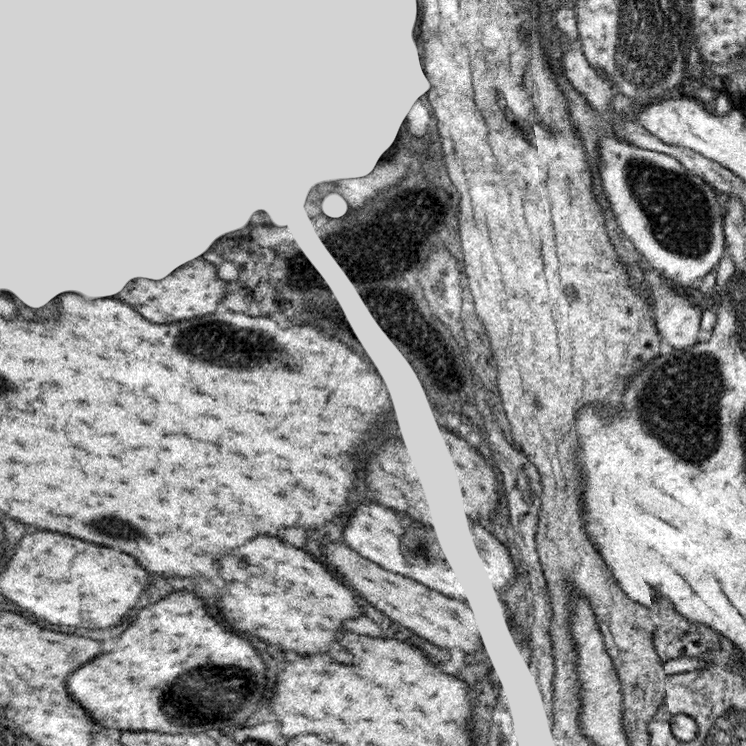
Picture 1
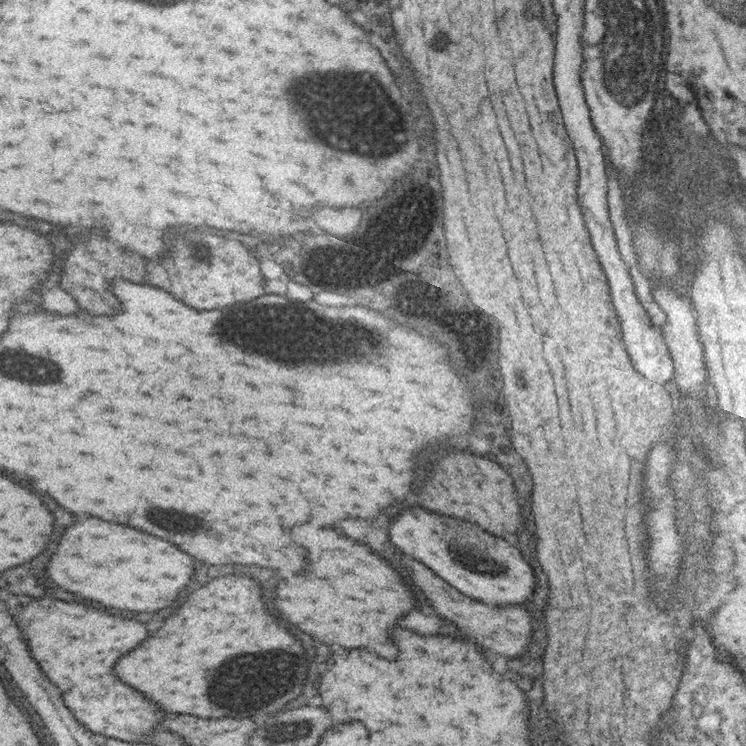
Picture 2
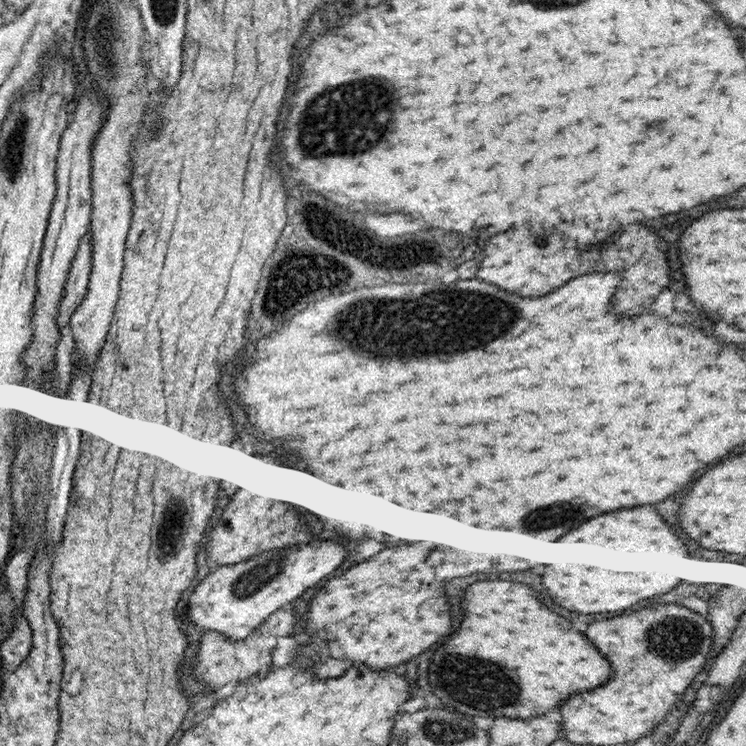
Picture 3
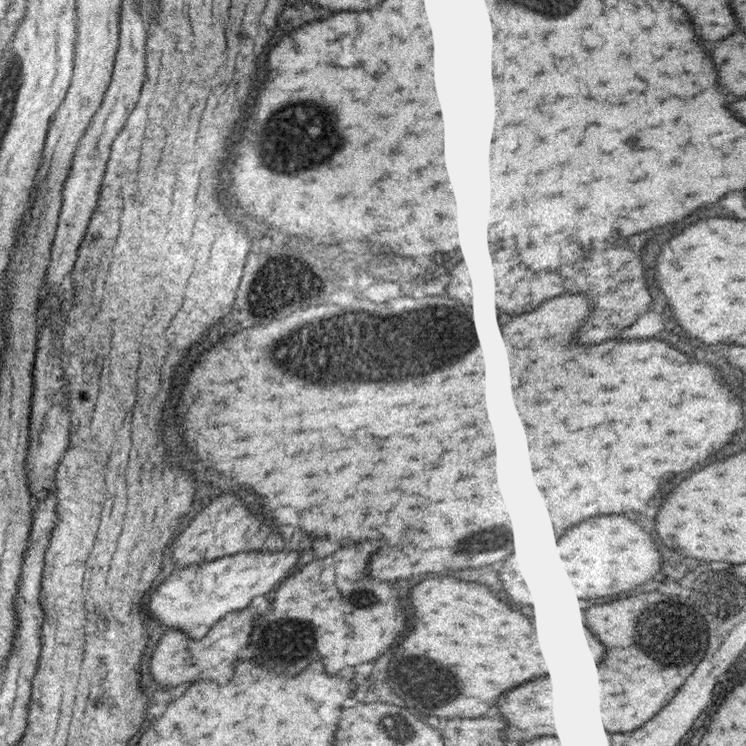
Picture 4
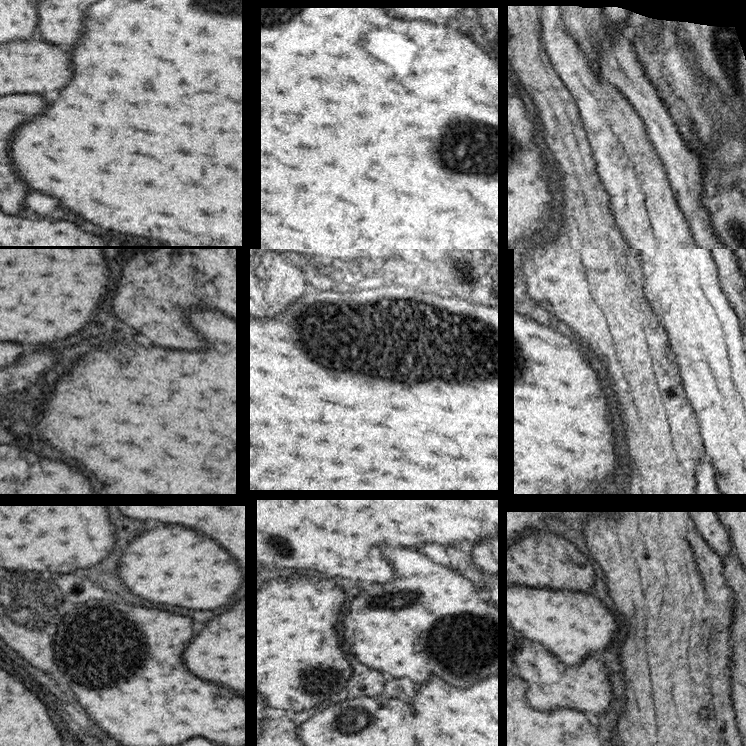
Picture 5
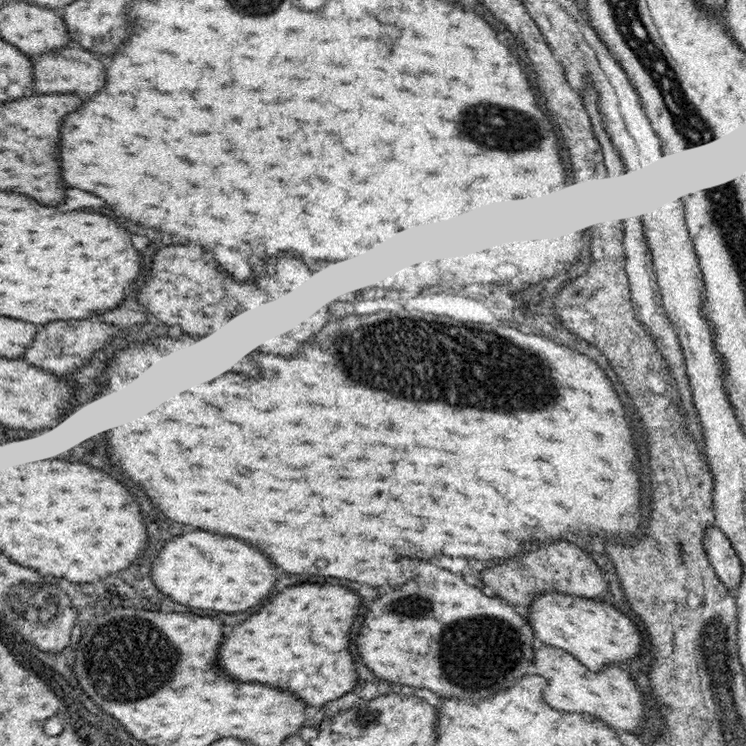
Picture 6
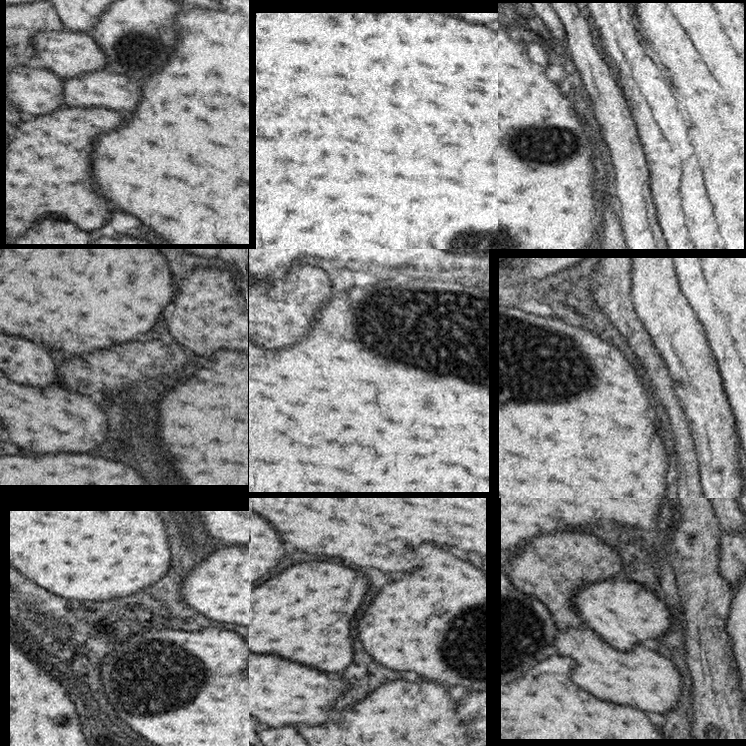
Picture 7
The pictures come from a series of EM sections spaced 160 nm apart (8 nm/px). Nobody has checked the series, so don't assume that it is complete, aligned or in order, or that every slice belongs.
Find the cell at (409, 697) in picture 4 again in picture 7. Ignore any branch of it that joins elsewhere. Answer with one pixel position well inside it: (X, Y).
(306, 614)

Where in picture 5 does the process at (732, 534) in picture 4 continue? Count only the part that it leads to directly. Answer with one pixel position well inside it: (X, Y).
(17, 513)

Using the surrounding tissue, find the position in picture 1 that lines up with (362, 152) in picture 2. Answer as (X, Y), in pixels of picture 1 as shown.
(386, 166)

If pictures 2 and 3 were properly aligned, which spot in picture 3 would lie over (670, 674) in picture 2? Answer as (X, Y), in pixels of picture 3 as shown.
(83, 685)

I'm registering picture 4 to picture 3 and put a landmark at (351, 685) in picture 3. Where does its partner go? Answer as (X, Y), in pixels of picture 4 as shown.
(331, 672)

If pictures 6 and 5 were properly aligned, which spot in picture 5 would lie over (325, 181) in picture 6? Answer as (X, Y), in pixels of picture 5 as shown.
(343, 203)

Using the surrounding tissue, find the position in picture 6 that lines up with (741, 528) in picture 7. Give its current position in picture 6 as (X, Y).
(745, 566)

